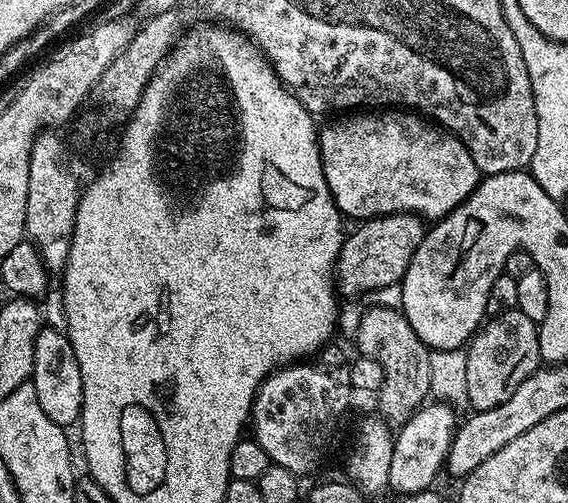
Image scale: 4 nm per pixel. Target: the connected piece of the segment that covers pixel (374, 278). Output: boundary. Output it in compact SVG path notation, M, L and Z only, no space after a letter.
M383 215L377 219L365 219L357 227L360 227L357 231L347 232L344 244L340 247L340 256L336 258L334 283L341 296L364 295L367 291L378 293L384 286L400 283L426 232L425 220L418 215Z

